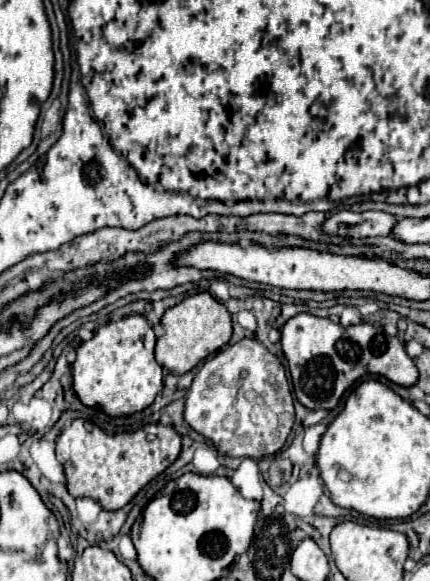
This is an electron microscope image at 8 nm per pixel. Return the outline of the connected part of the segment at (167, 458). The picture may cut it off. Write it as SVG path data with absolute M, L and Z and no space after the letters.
M77 418L57 438L57 460L67 476L71 496L97 500L105 510L123 508L149 480L161 474L181 452L181 436L173 426L147 424L135 432L107 434L97 424Z

